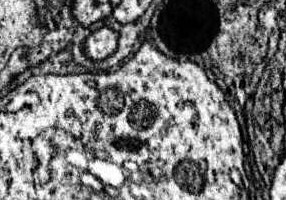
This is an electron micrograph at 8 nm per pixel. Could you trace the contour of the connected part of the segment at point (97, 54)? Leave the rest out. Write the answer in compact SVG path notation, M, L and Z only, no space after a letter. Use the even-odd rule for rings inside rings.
M104 25L104 27L96 29L96 31L86 39L84 51L86 51L86 55L88 55L90 59L100 61L100 59L110 57L116 47L118 47L118 33L116 33L112 27Z

